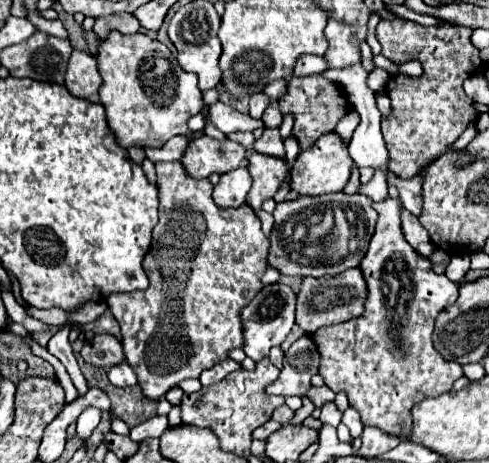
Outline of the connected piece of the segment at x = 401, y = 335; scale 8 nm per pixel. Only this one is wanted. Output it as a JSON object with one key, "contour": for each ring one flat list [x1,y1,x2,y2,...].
{"contour":[[389,197,381,203,373,203,373,207,379,213,379,221,371,237,369,251,359,265,369,287,369,295,365,299,365,313,353,321,319,329,313,333,313,339,321,353,319,375,323,375,325,385,331,387,335,393,347,393,349,403,359,411,363,425,377,427,387,435,409,441,409,429,413,429,411,407,427,397,437,397,445,391,451,391,453,381,463,375,461,365,457,365,455,361,445,361,435,351,431,339,437,313,457,301,458,284,450,281,445,274,437,275,435,271,431,271,431,263,419,257,415,249,405,241,401,233,399,199]]}

